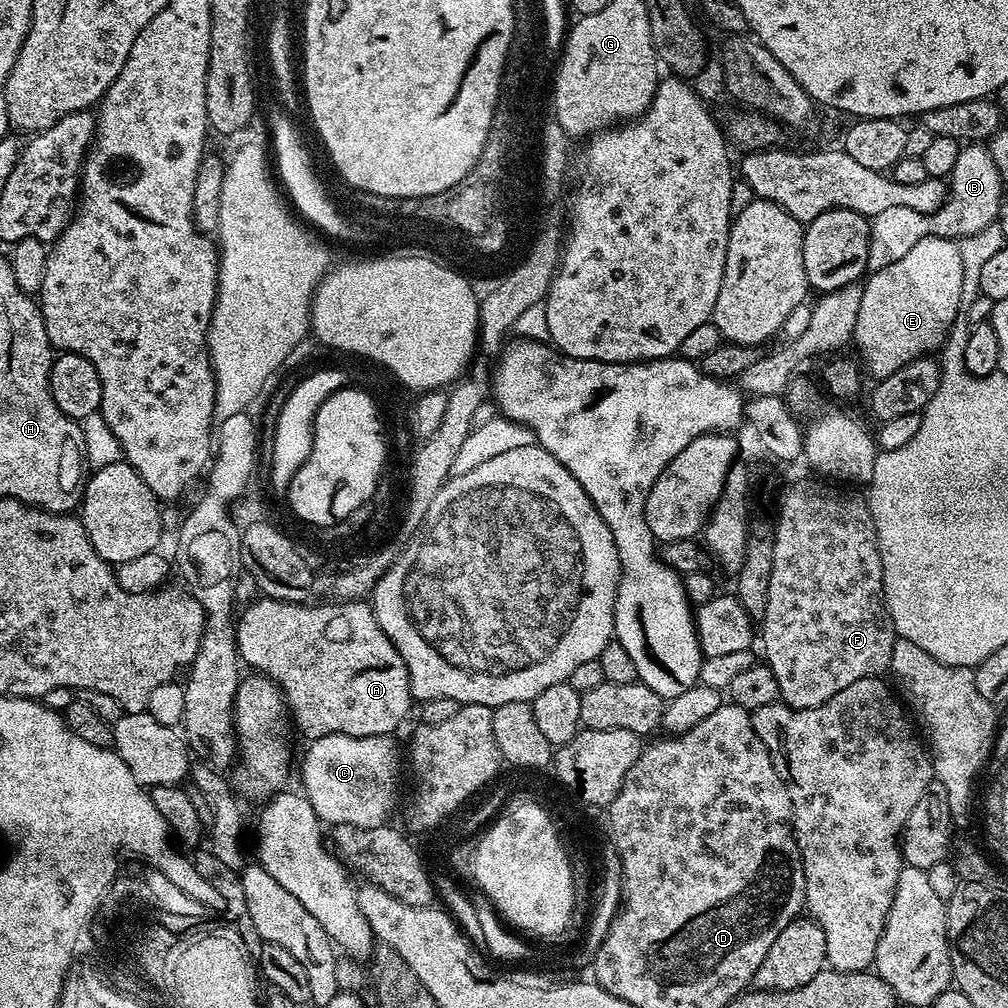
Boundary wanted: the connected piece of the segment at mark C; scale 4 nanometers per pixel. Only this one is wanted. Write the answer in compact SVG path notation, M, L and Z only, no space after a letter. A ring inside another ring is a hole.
M334 734L318 738L307 746L304 765L300 776L304 779L303 795L308 797L314 814L325 825L358 824L361 826L380 826L392 812L392 803L396 800L396 767L402 764L402 752L396 749L392 736L343 736Z

